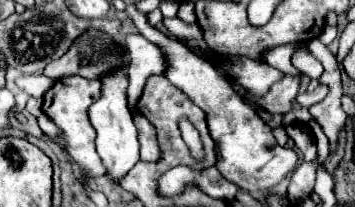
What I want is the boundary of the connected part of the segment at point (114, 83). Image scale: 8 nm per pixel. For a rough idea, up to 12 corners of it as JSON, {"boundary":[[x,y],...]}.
{"boundary":[[128,76],[102,78],[88,110],[108,180],[118,186],[140,158],[126,102]]}

